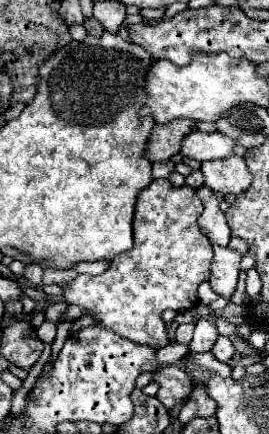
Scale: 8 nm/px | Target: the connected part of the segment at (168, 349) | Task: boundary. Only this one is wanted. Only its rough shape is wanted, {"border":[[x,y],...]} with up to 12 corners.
{"border":[[168,343],[156,351],[158,365],[180,361],[188,347]]}

